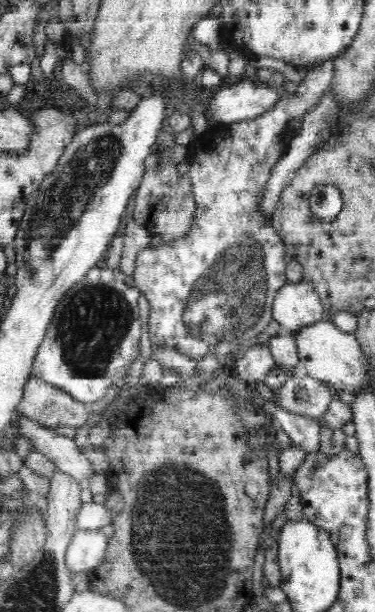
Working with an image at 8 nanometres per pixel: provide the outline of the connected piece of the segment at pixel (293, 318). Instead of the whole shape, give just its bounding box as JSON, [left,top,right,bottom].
[273,279,324,334]

